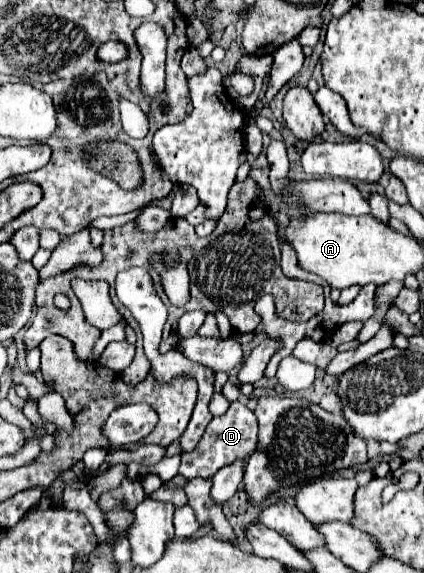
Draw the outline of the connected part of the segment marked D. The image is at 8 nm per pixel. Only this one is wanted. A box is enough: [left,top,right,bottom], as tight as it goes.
[179,402,257,480]

